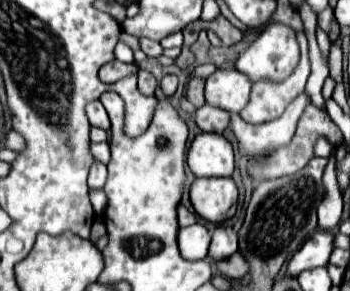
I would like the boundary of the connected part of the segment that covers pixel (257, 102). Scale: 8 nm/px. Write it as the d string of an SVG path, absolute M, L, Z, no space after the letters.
M299 33L297 41L301 47L301 61L297 65L297 69L285 81L281 81L281 83L271 83L271 81L253 83L249 103L245 105L245 111L239 113L247 123L273 121L305 89L305 83L307 83L307 77L311 71L309 45L307 45L305 33Z

